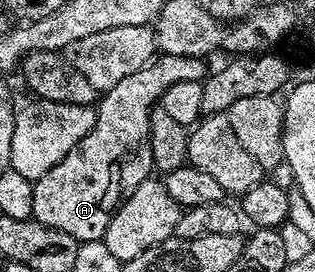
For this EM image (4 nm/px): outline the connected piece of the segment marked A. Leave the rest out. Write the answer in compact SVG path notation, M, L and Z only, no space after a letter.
M158 54L136 74L128 74L116 86L105 89L96 105L96 126L48 174L34 181L33 219L64 230L79 242L103 239L119 204L155 171L152 146L144 138L150 131L150 109L161 101L172 82L205 81L206 63L201 56Z

